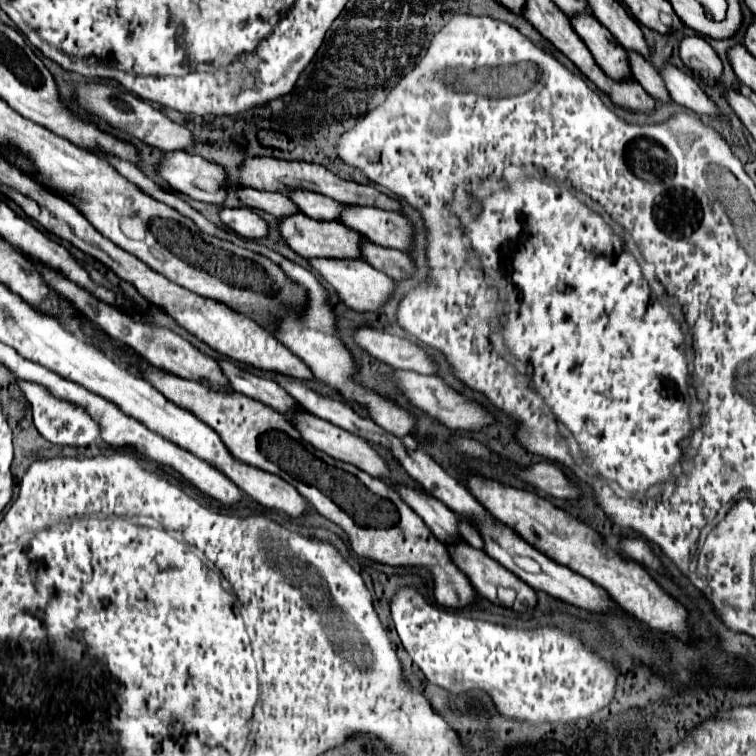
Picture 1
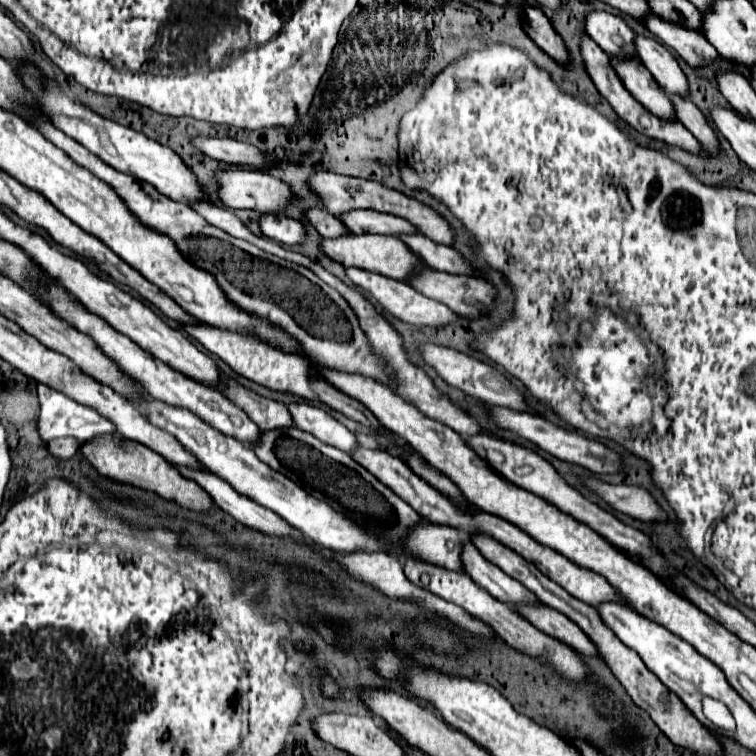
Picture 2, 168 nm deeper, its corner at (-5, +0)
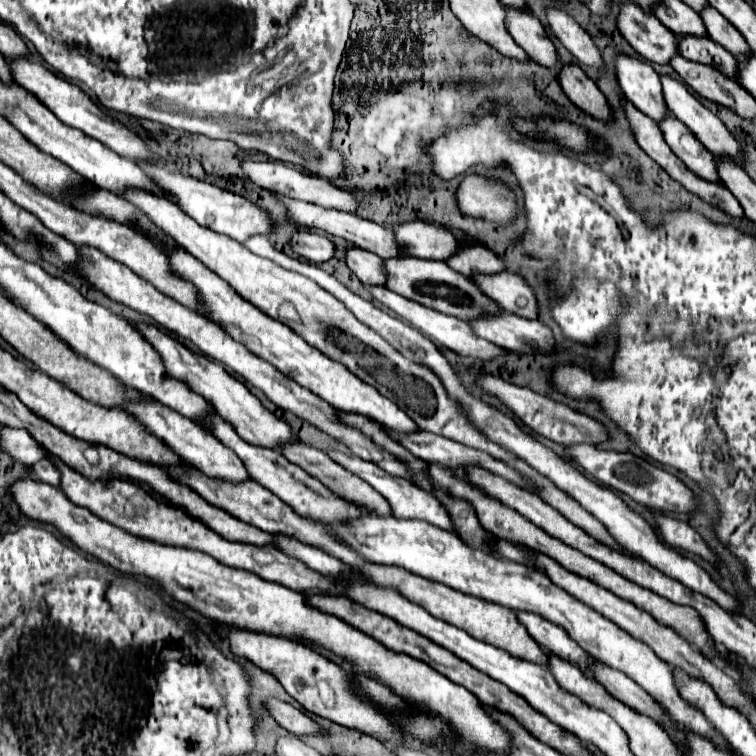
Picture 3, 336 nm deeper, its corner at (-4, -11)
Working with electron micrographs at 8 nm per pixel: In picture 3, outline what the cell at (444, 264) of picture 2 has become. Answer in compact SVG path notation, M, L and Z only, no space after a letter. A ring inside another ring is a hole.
M504 272L496 276L474 276L474 280L484 290L484 294L496 300L506 312L528 320L538 318L536 294L522 276Z

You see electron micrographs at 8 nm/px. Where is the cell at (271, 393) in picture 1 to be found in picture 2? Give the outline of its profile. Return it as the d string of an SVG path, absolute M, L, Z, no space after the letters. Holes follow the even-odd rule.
M301 401L301 403L287 403L285 407L289 409L293 423L299 429L315 433L315 437L321 437L321 441L325 441L327 445L345 449L349 453L349 445L357 441L355 435L345 425L341 425L337 419L333 419L327 411L323 411L317 405Z

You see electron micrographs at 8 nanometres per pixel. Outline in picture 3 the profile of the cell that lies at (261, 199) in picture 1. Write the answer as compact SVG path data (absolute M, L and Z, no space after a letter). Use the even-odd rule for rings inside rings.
M360 248L348 250L348 268L360 278L366 286L386 286L388 272L384 268L384 260L372 252L364 252Z

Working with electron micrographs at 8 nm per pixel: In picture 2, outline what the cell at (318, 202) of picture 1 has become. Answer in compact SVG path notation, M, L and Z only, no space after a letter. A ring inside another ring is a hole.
M353 209L349 213L339 213L337 219L351 231L351 233L379 233L379 235L393 235L393 233L413 233L417 231L409 221L371 211L371 209Z

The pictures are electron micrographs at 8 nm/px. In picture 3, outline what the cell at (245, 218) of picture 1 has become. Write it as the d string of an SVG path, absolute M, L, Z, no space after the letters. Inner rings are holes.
M296 232L290 238L290 244L294 246L294 250L304 256L310 262L328 262L334 258L336 254L336 246L326 238L326 236L318 236L318 234L308 234L308 232Z

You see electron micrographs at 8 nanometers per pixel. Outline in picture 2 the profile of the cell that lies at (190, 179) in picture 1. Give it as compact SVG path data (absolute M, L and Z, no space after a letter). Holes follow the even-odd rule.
M251 169L219 171L215 183L217 197L229 209L255 209L259 213L277 213L293 201L283 181Z

